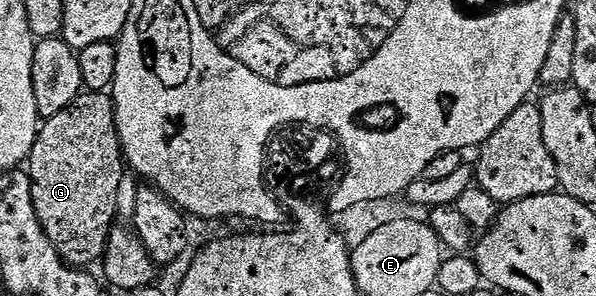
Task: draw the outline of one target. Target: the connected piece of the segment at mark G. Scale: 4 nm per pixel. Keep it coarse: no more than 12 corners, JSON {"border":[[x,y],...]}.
{"border":[[109,91],[45,117],[32,206],[71,268],[106,255],[124,171]]}

